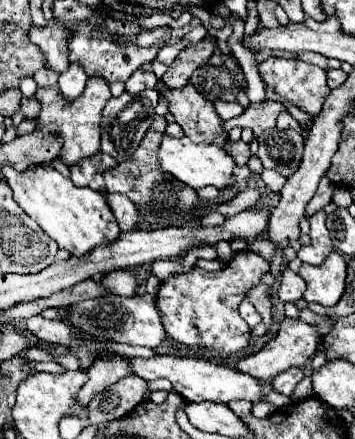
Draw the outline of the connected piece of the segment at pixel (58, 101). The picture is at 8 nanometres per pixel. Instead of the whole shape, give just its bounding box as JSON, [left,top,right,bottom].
[36,76,112,166]

